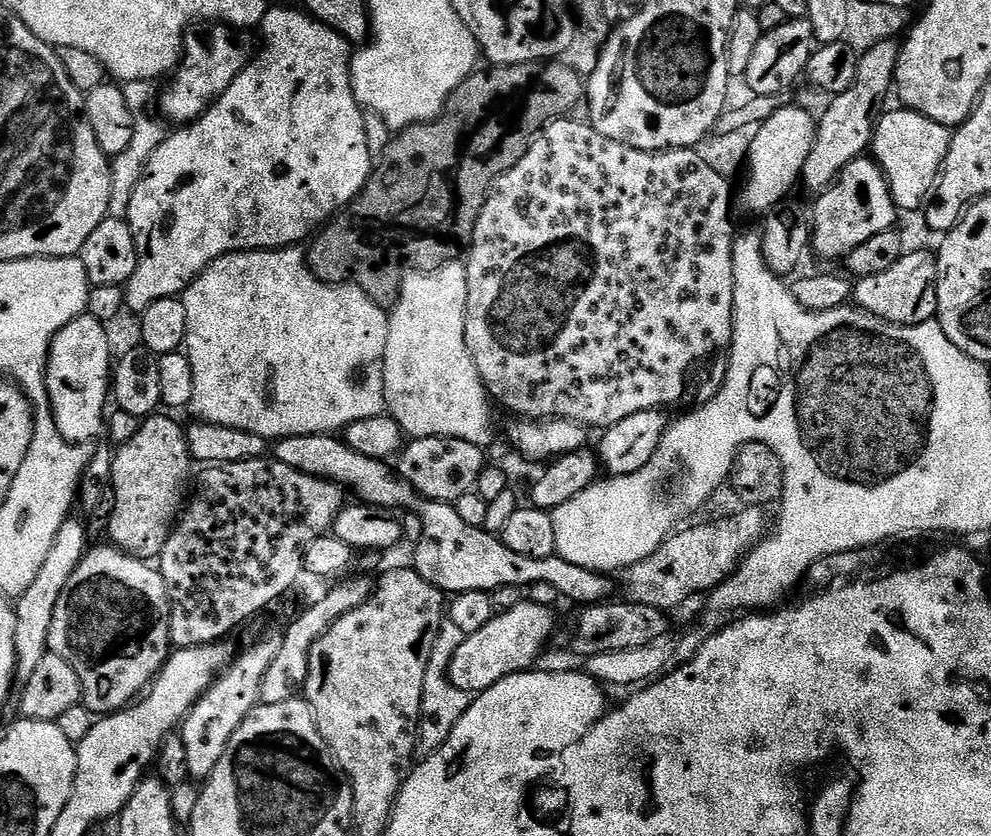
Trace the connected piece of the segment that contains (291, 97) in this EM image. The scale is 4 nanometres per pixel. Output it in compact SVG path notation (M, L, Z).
M295 6L269 7L258 25L259 32L264 49L261 52L259 49L253 55L250 63L238 73L234 82L230 82L227 90L199 120L177 127L173 136L166 137L160 145L157 143L153 147L152 157L144 167L138 186L134 186L134 190L127 197L126 219L134 234L134 246L138 246L138 266L126 285L126 304L129 309L133 308L136 314L144 313L155 300L179 297L200 273L206 271L218 258L229 256L232 252L259 252L303 245L321 225L351 204L352 199L364 189L364 183L372 175L374 152L372 156L371 150L368 149L368 128L364 125L365 109L357 102L352 89L354 52L349 41L339 36L333 28L315 20L313 16Z

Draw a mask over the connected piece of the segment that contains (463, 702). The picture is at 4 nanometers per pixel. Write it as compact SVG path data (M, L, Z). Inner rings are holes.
M447 618L440 624L438 638L434 638L434 650L430 654L430 662L426 666L420 729L416 735L416 750L421 757L432 755L444 745L446 738L450 738L458 718L462 718L462 714L468 709L469 693L458 690L458 686L454 686L454 682L450 682L448 677L450 662L454 658L454 650L458 650L458 646L462 646L464 638L462 630L458 630L458 626L454 626L454 622L450 622Z

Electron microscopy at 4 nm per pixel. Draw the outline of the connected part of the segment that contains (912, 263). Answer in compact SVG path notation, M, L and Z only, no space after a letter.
M905 251L890 270L882 270L882 274L870 274L859 277L855 281L852 289L852 300L855 307L861 308L863 312L874 314L883 320L889 320L891 324L901 324L902 326L914 326L927 320L933 319L936 315L936 257L930 251L912 252Z

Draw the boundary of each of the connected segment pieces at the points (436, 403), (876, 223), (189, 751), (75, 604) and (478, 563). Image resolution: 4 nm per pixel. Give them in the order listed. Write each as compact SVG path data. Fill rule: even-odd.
M452 260L438 270L409 271L405 275L388 318L388 337L382 361L384 402L387 415L396 419L405 437L413 440L431 436L462 438L462 442L474 442L474 446L487 449L488 443L496 436L496 428L492 425L494 404L466 346L467 297L468 270L460 260Z
M872 158L851 160L840 171L836 181L823 189L810 212L810 248L824 260L840 260L852 255L862 242L870 242L874 234L882 234L893 227L898 209L888 179L880 165Z
M268 636L257 644L252 644L244 653L237 655L232 663L220 673L219 678L204 691L202 698L192 705L184 723L180 725L178 734L186 746L186 766L188 775L193 781L203 782L218 766L222 754L226 754L226 746L230 746L230 738L234 738L234 730L242 726L256 705L260 703L260 687L262 678L266 678L266 669L278 654L280 640Z
M115 546L107 547L93 547L85 552L78 570L74 570L70 582L66 582L66 590L62 590L58 606L54 606L54 622L50 622L48 639L50 651L66 658L66 662L74 666L80 679L82 703L93 714L111 714L129 707L156 679L173 647L170 638L172 606L168 602L168 587L159 567L121 552Z
M335 435L291 436L275 441L274 448L274 458L278 462L294 466L294 470L302 470L302 474L332 480L351 495L353 492L357 501L377 504L389 510L418 509L422 518L422 538L414 546L414 567L418 574L422 574L422 578L426 578L426 582L445 594L470 590L490 594L502 586L518 586L521 590L527 590L533 584L547 582L554 586L554 590L558 590L565 601L573 600L576 606L603 604L613 595L611 575L574 566L574 562L566 562L566 558L557 555L550 558L526 558L526 554L510 550L510 546L506 546L499 535L462 522L455 504L421 499L391 463L366 458L366 454L358 454L358 450Z

